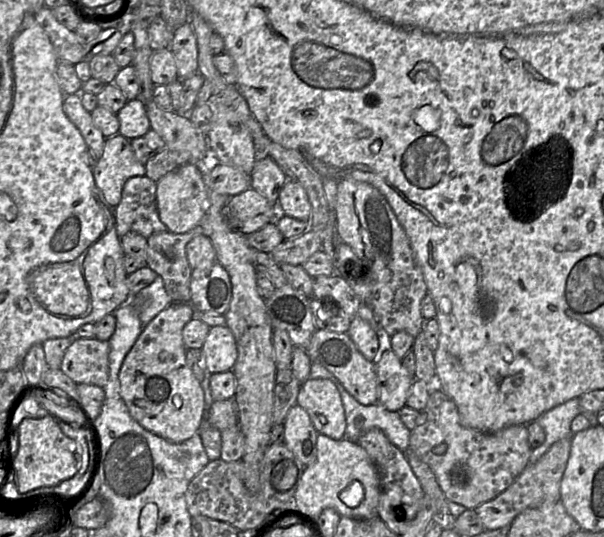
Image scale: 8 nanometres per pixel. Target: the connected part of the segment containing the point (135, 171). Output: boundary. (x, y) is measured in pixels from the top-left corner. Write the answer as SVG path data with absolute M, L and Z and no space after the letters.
M119 133L106 138L102 156L92 169L97 187L112 208L119 204L126 181L146 174L145 166L134 155L130 140Z

